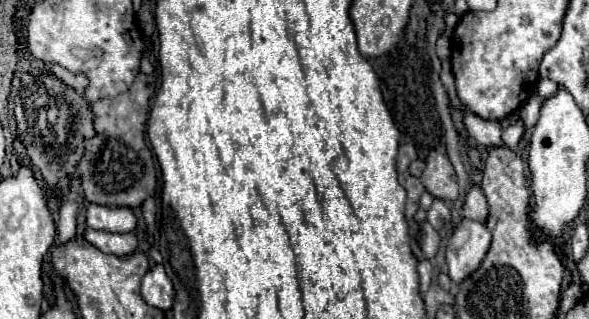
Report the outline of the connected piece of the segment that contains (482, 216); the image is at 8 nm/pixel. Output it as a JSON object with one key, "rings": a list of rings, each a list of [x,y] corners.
{"rings":[[[480,187],[470,189],[470,193],[466,195],[466,203],[464,203],[464,217],[466,219],[474,219],[484,223],[488,217],[488,203],[484,199],[484,193]]]}

